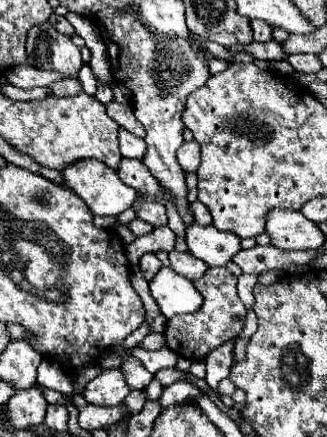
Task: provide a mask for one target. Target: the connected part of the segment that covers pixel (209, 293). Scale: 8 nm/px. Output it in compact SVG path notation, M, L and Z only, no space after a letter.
M211 267L207 275L193 283L200 292L203 292L204 301L201 309L189 315L171 317L165 325L163 335L167 339L167 347L179 357L185 357L189 361L203 361L213 349L239 335L239 331L245 325L247 309L243 307L237 295L237 277L233 277L227 271L227 267Z

